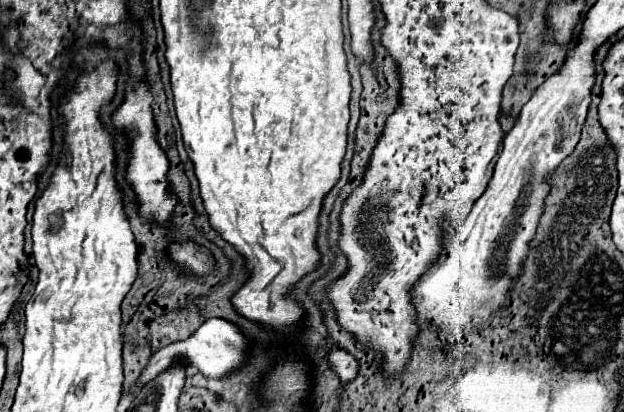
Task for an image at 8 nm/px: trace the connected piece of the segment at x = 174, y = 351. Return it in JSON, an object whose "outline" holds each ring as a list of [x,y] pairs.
{"outline":[[[209,318],[187,340],[173,342],[173,344],[157,350],[151,356],[151,360],[147,362],[147,366],[141,370],[141,374],[135,380],[135,384],[131,386],[129,396],[135,396],[135,392],[141,386],[145,386],[149,380],[153,380],[161,370],[167,370],[169,364],[173,364],[175,360],[185,360],[187,366],[195,366],[207,378],[223,378],[225,374],[233,372],[235,368],[239,368],[243,364],[243,360],[245,360],[245,348],[247,348],[247,338],[239,332],[239,328],[235,324],[231,324],[231,322],[223,320],[223,318]]]}

